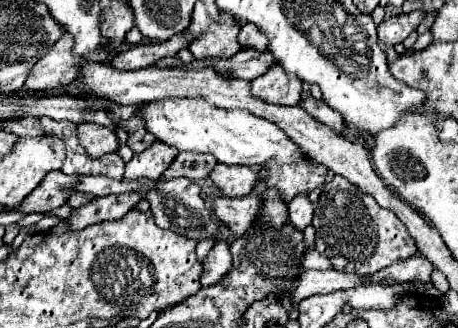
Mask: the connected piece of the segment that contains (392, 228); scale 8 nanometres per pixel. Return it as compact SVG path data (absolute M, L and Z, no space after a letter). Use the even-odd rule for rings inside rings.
M338 175L324 185L312 225L316 229L316 251L326 255L336 271L372 275L390 263L416 253L414 239L408 235L400 219L390 209L380 207L376 199L360 187Z

